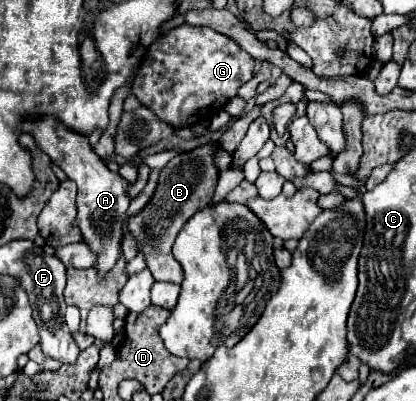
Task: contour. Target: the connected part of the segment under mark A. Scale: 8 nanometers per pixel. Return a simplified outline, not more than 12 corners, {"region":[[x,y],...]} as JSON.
{"region":[[57,119],[25,123],[79,187],[77,225],[105,279],[123,255],[129,187]]}

